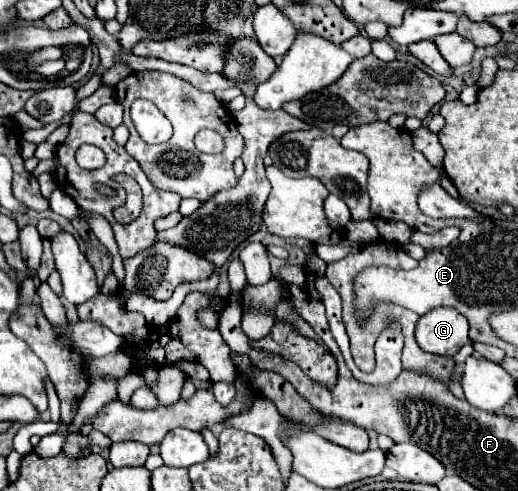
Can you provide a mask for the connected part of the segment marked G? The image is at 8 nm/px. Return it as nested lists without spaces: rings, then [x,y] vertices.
[[[437,307],[417,321],[415,339],[427,353],[453,357],[463,345],[469,343],[467,331],[469,323],[461,313],[457,313],[457,309]]]

